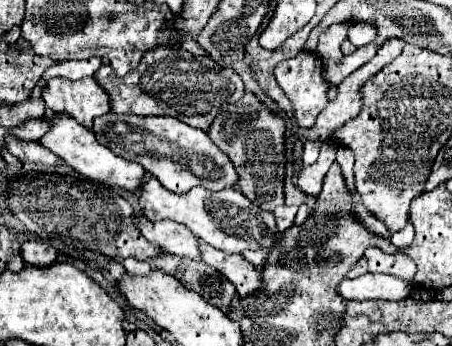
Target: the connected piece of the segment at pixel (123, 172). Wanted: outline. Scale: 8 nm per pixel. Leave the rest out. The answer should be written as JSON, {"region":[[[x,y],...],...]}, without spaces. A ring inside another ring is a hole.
{"region":[[[55,114],[51,118],[51,122],[53,122],[53,128],[45,134],[45,138],[39,140],[39,144],[43,144],[53,154],[63,158],[63,162],[67,166],[77,170],[81,176],[85,176],[85,178],[89,178],[93,182],[101,182],[105,186],[123,188],[123,190],[129,190],[129,192],[141,190],[141,182],[145,180],[145,174],[143,174],[143,170],[141,170],[141,166],[137,162],[127,162],[125,158],[113,154],[109,148],[105,148],[103,144],[99,144],[95,140],[95,134],[91,130],[79,126],[67,114]]]}

